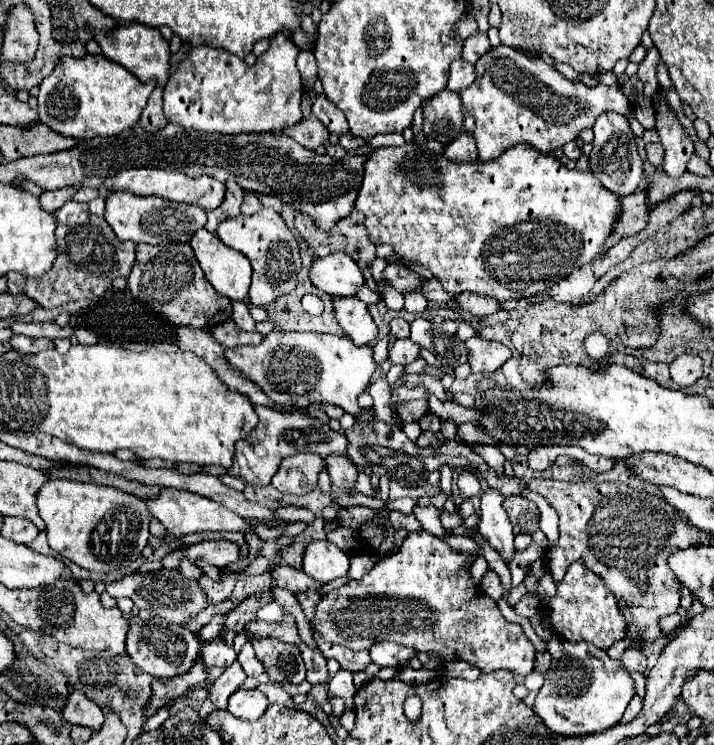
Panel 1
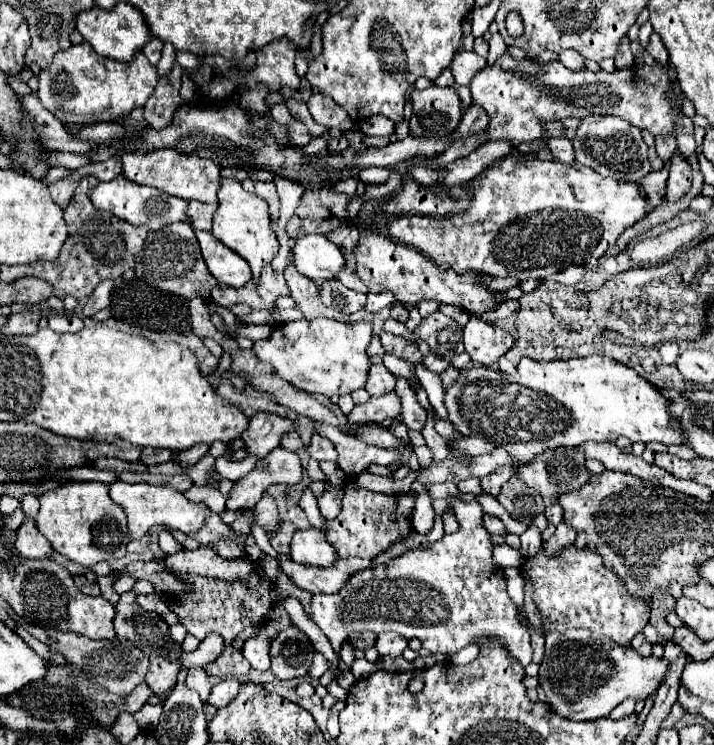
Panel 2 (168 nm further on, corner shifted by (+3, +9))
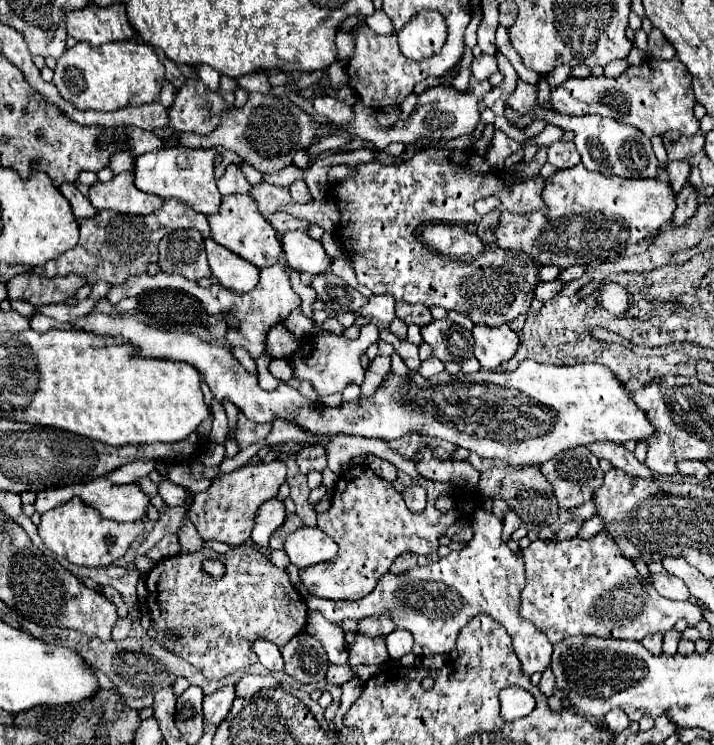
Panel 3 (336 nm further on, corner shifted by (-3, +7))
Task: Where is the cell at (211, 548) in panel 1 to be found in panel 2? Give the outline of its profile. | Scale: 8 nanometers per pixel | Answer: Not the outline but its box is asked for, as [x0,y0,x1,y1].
[230,509,254,535]

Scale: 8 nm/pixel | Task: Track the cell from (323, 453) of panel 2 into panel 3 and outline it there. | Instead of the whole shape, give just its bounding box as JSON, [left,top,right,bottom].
[298,445,326,473]

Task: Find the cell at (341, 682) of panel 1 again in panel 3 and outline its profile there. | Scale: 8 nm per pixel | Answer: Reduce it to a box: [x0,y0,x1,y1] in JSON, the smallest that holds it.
[306,509,552,675]

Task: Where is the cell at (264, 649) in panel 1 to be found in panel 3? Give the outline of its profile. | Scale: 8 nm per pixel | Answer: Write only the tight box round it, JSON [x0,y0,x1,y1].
[280,631,328,683]

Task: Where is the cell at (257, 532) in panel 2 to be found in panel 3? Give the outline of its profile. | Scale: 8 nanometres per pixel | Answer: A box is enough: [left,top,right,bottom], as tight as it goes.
[284,527,338,569]

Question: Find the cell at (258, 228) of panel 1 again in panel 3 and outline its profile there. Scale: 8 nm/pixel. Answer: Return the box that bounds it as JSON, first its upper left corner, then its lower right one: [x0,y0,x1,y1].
[208,193,282,269]

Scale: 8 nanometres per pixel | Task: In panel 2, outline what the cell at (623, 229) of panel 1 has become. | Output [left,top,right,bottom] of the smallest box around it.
[642,167,668,209]

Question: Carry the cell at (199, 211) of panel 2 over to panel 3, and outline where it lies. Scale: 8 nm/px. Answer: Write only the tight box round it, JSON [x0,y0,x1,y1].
[32,199,210,285]

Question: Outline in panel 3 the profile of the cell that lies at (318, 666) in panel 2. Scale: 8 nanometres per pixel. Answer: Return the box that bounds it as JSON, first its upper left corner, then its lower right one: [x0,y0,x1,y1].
[326,665,352,685]

